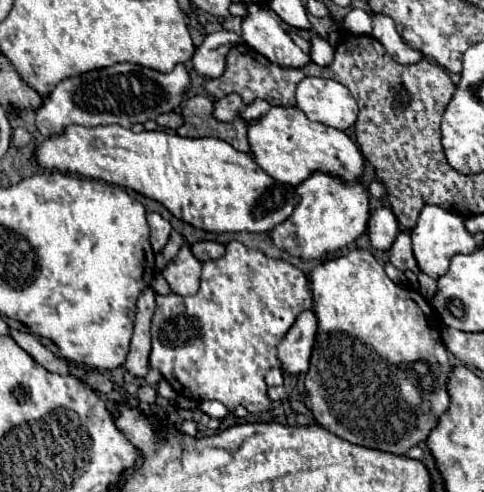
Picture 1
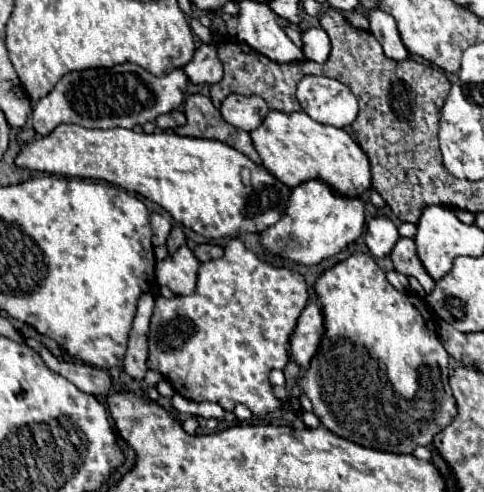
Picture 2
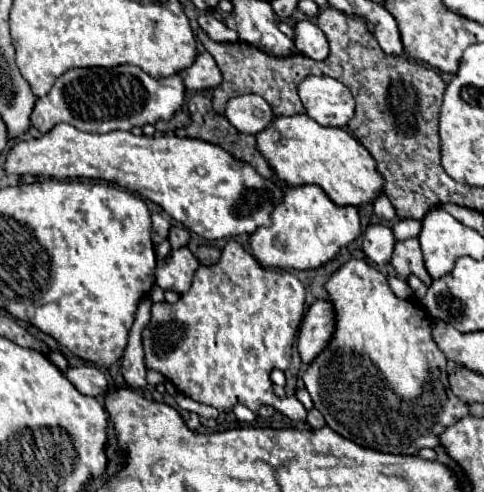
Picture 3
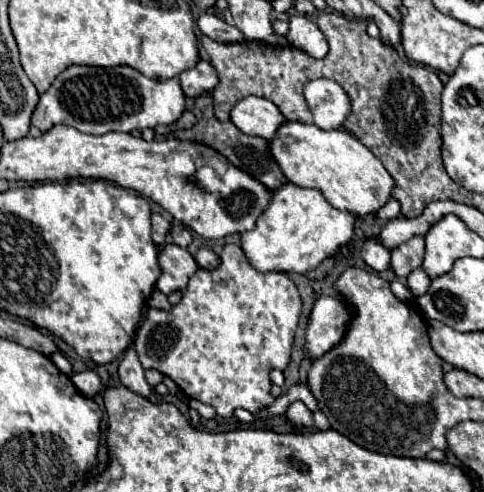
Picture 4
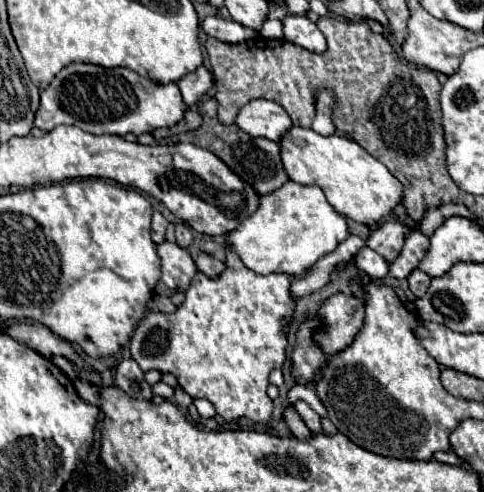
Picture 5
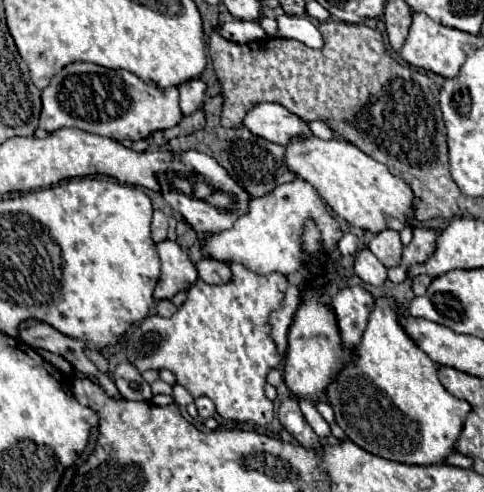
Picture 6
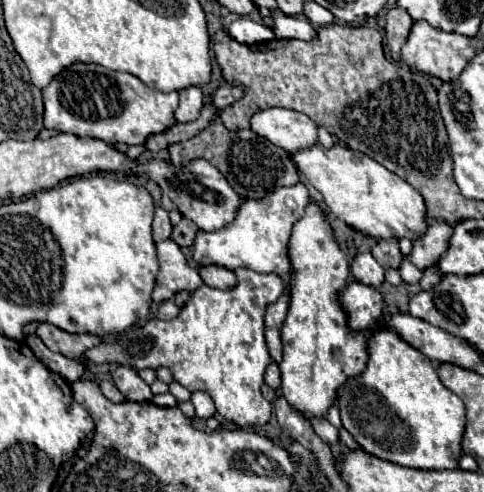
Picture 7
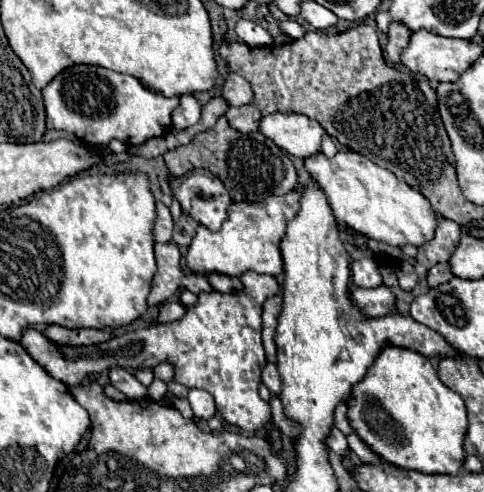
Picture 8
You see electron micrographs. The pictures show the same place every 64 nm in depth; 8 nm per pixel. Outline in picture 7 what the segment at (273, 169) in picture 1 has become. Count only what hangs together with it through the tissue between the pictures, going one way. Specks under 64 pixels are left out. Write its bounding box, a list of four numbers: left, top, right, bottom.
[294,144,428,242]

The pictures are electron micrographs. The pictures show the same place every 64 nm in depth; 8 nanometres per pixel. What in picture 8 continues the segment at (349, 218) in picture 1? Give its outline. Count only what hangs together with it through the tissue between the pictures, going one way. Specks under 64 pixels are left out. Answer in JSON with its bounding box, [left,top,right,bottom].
[184,190,300,276]

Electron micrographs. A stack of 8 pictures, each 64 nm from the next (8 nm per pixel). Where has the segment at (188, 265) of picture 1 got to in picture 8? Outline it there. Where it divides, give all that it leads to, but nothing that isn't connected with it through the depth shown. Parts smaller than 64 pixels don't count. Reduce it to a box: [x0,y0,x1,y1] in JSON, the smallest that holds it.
[148,242,214,304]

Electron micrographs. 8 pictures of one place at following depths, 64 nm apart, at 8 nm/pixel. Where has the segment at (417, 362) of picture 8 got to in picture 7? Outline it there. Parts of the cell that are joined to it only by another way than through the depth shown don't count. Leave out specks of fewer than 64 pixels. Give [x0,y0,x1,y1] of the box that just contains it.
[336,316,466,470]

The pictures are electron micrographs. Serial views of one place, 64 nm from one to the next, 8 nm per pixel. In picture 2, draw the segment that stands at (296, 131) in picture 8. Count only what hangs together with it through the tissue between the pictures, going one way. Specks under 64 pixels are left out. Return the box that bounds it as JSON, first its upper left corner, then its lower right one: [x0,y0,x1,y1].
[220,94,270,132]

